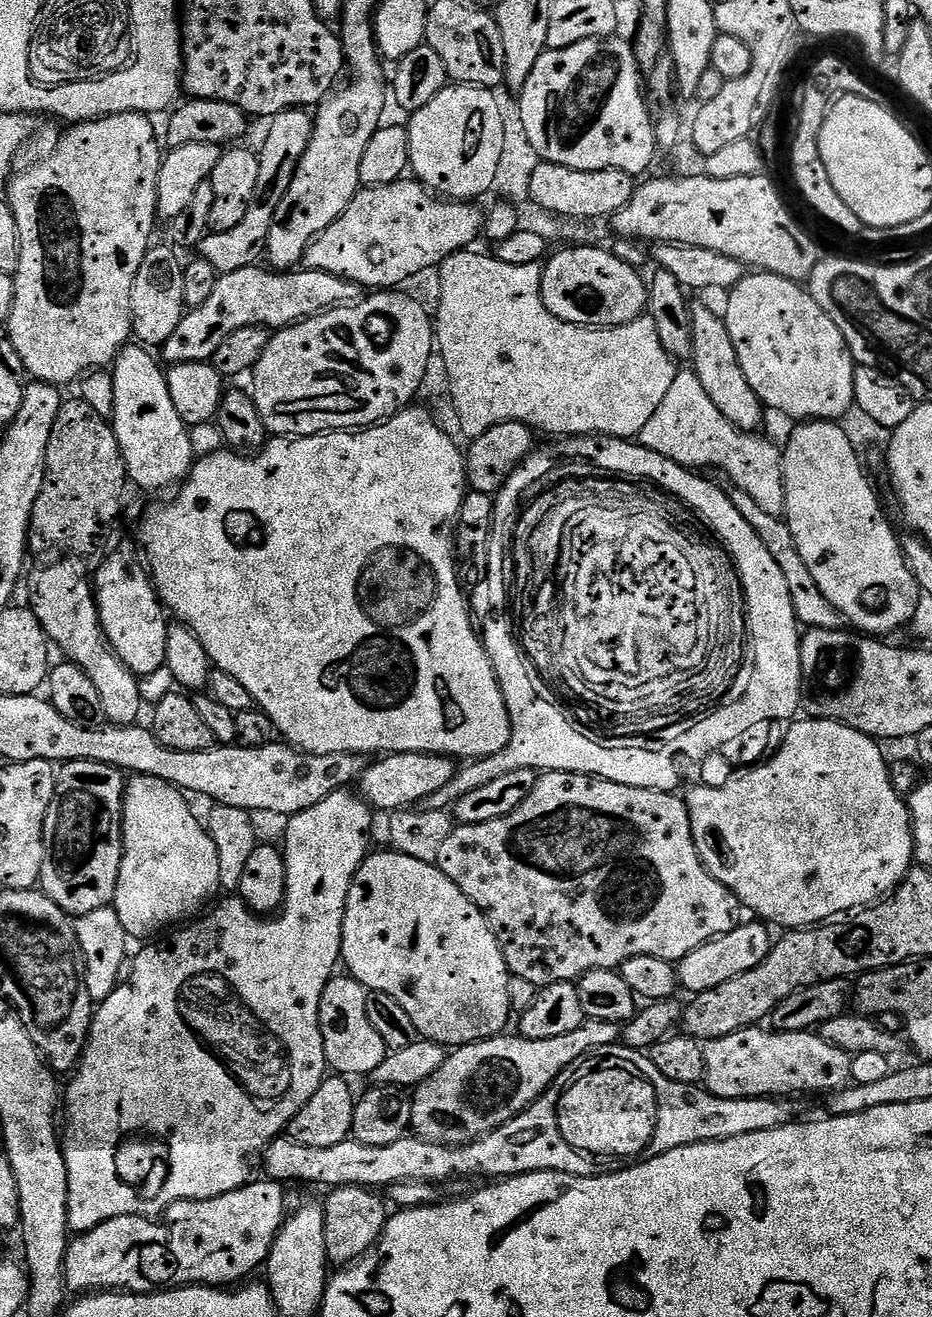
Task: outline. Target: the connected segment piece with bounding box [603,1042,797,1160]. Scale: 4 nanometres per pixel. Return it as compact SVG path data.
M620 1042L614 1044L614 1050L610 1050L610 1044L605 1044L603 1047L608 1054L620 1056L620 1062L626 1064L630 1070L634 1070L634 1074L642 1072L648 1078L652 1078L654 1084L658 1086L660 1124L658 1124L656 1140L648 1148L648 1160L666 1154L670 1150L678 1150L687 1144L704 1144L707 1140L725 1140L751 1132L774 1130L797 1119L795 1099L775 1096L751 1096L749 1100L718 1098L713 1092L708 1091L707 1087L670 1082L670 1078L666 1078L666 1074L662 1074L658 1066L654 1066L651 1055L643 1051L625 1048Z

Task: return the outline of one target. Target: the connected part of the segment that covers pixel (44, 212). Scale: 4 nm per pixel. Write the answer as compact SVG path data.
M123 112L113 116L103 116L101 120L85 120L71 125L72 128L56 144L52 152L52 160L44 160L37 168L29 172L13 175L7 189L6 202L14 210L14 218L18 221L20 235L20 261L14 274L14 306L10 310L10 318L6 322L10 342L14 342L14 350L24 363L24 371L33 381L41 384L65 386L73 380L93 370L104 370L115 361L117 354L129 343L132 336L132 287L138 274L138 266L142 266L142 258L146 258L153 243L152 231L158 225L156 215L156 191L158 190L158 174L162 151L156 141L156 128L149 117L142 112Z

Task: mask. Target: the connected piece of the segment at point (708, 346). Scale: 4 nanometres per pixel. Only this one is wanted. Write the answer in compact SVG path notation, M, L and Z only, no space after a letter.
M696 304L692 310L692 358L691 371L696 373L698 382L702 382L702 390L710 394L710 402L722 410L722 418L746 432L756 432L763 422L766 409L758 394L750 390L750 382L746 382L746 374L742 374L742 366L738 362L738 354L734 351L734 342L730 342L730 334L724 325L724 317L719 311L711 312L704 304Z

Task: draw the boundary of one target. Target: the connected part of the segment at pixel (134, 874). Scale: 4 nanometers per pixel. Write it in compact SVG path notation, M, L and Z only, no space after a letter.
M131 777L125 787L123 812L123 856L112 907L131 939L148 940L158 931L173 927L196 913L219 891L218 850L207 827L196 818L185 793L164 779Z

